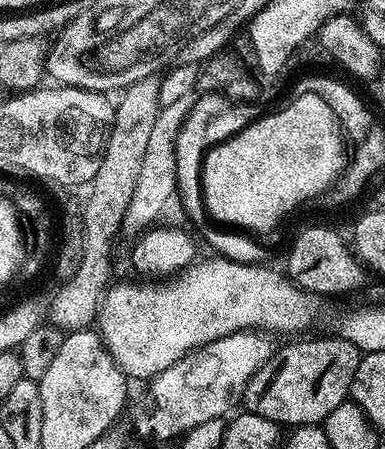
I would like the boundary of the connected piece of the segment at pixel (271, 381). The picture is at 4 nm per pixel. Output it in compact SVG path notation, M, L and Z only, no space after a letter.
M309 337L286 342L289 344L278 351L276 348L263 366L249 378L249 384L243 392L244 410L248 414L296 429L324 424L331 409L350 398L351 381L355 377L355 369L359 369L363 354L361 350L351 345L351 341L340 337L305 338Z

